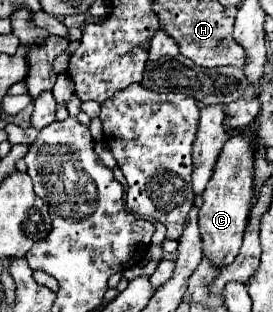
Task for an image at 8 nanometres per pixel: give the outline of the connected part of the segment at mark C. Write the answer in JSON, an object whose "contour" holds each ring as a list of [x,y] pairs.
{"contour":[[[243,135],[239,139],[229,139],[219,155],[211,183],[203,193],[203,205],[199,209],[199,233],[203,241],[203,255],[215,263],[215,267],[231,265],[237,257],[243,233],[249,217],[251,203],[251,145]]]}

